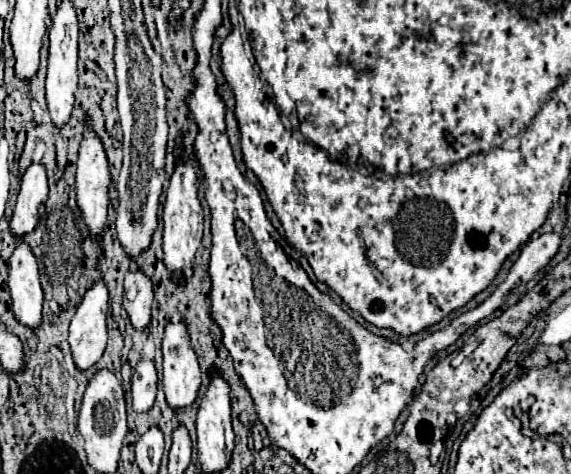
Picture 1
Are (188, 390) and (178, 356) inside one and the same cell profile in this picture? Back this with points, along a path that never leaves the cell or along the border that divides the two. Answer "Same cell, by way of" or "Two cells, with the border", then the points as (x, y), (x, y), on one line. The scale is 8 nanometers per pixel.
Same cell, by way of (179, 376)

